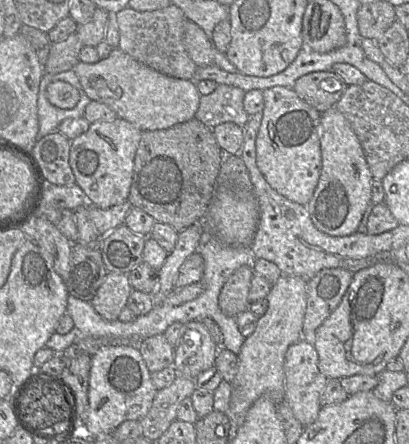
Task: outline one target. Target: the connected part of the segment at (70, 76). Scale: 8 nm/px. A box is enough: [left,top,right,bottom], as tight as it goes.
[37,70,91,138]

